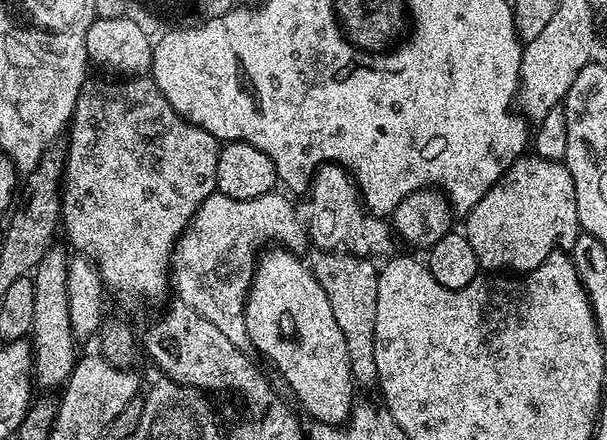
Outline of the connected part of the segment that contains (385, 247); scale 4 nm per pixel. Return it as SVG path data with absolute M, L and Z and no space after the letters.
M323 163L316 168L303 200L305 203L298 207L298 218L304 225L307 242L313 243L311 246L317 251L348 252L369 260L376 255L391 256L397 250L398 239L389 220L369 213L355 182L348 177L340 179L340 175L339 163Z

